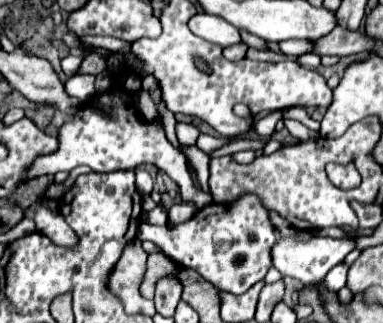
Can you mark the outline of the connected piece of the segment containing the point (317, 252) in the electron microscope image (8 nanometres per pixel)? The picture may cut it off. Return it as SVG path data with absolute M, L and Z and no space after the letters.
M268 210L270 214L270 220L272 224L276 226L276 230L280 232L280 240L278 244L272 248L272 258L274 258L274 266L280 270L282 276L292 276L296 280L300 280L304 286L314 286L316 282L324 280L326 274L340 262L344 262L344 258L348 256L348 252L354 250L356 242L352 236L344 236L340 240L334 240L334 238L320 238L320 236L314 236L312 240L298 240L296 238L296 228L288 226L288 220L280 218L280 214L276 214L276 210Z

